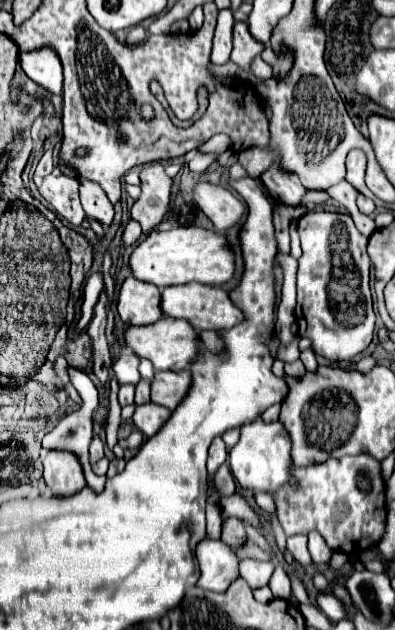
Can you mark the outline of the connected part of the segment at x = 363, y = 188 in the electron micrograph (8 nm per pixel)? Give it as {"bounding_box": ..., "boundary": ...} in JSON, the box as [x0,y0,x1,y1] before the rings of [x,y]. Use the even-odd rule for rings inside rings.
{"bounding_box":[345,150,371,198],"boundary":[[[355,150],[355,152],[351,152],[351,154],[347,156],[347,176],[345,176],[345,178],[347,178],[363,196],[371,198],[371,190],[369,190],[367,184],[365,184],[365,166],[367,166],[367,162],[365,162],[365,158],[353,158],[353,154],[365,154],[365,152]]]}

